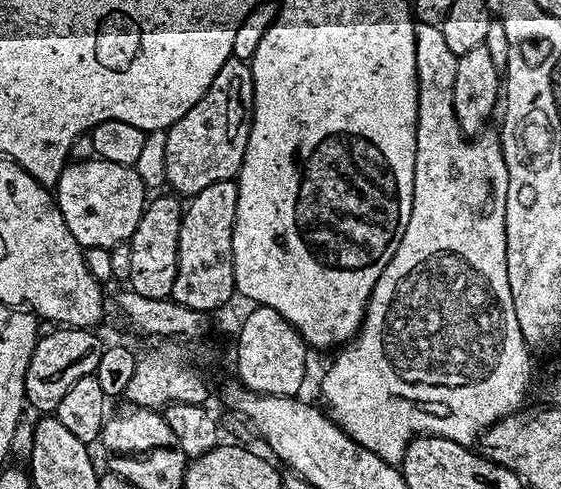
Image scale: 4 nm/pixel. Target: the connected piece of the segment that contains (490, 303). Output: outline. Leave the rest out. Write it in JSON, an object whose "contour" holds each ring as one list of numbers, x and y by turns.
{"contour":[[416,24,415,26,415,45,417,46,417,78,419,79,419,109,417,110,417,126,415,127,415,137,417,138,417,146,415,147,415,181,413,182,413,210,409,214,409,226,405,226,405,238,401,238,401,246,397,246,397,254,393,254,393,258,389,258,389,266,385,266,385,270,381,274,381,278,377,278,377,286,371,291,371,297,367,303,367,314,363,321,362,328,359,329,354,340,342,345,338,349,339,357,332,362,327,368,327,373,323,376,323,400,326,411,330,413,336,424,343,429,347,435,352,436,365,450,369,450,373,454,377,454,386,464,398,465,402,461,405,450,410,446,414,437,420,434,429,436,440,436,441,438,449,438,458,444,474,445,478,441,479,436,489,425,495,424,498,420,502,420,504,416,509,416,520,411,519,408,523,404,523,395,527,392,527,383,531,380,531,356,526,342,523,341,521,334,521,326,517,326,517,310,513,306,513,294,509,290,509,274,507,273,507,235,505,234,505,202,509,194,509,170,505,166,505,158,503,157,503,149,499,147,498,135,480,134,474,138,468,139,464,136,457,122,457,114,453,110,453,81,457,74,457,62,459,57,453,54,453,50,449,50,449,42,445,42,445,34,442,28,437,26,425,26,424,24]]}

